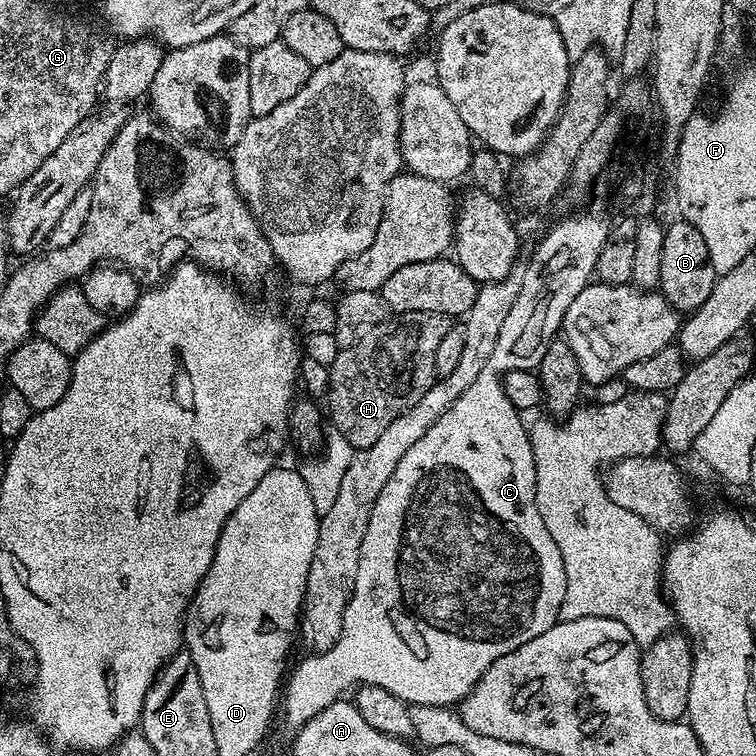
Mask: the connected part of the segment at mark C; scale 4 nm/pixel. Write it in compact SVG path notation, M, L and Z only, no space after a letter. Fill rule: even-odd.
M489 367L486 370L482 370L482 374L478 374L478 378L474 378L474 382L471 386L440 415L438 422L434 422L434 426L430 426L430 430L426 430L426 434L422 434L422 438L418 438L418 442L402 456L402 462L398 462L394 474L390 474L390 482L386 482L386 486L382 486L382 494L378 494L378 502L374 502L374 510L370 514L370 526L366 526L366 538L362 538L362 554L358 558L358 578L354 582L352 597L348 599L346 614L342 618L342 634L338 638L336 645L330 650L319 654L308 654L308 657L297 666L289 682L287 679L284 690L286 700L284 702L283 699L282 708L284 704L284 724L289 728L289 733L295 734L299 732L302 726L306 726L306 722L310 722L310 718L314 718L314 714L320 714L322 710L326 710L326 706L330 706L334 701L341 699L341 697L345 695L344 688L350 687L349 689L351 689L353 686L373 684L379 688L384 688L390 694L394 694L398 698L402 698L408 705L455 705L468 695L472 687L480 681L484 671L486 671L495 660L502 658L502 654L510 654L510 650L518 650L518 646L530 642L530 638L538 638L538 634L550 630L552 625L557 623L560 615L560 607L562 606L562 598L566 594L566 570L562 562L562 554L558 550L558 546L554 546L554 538L550 538L550 534L542 522L542 514L536 505L536 463L534 462L534 454L532 453L533 441L530 439L530 436L528 440L528 432L524 429L523 422L520 421L520 419L522 419L521 413L512 405L510 398L506 398L503 379L501 379L499 375L495 376L494 372L495 371Z

